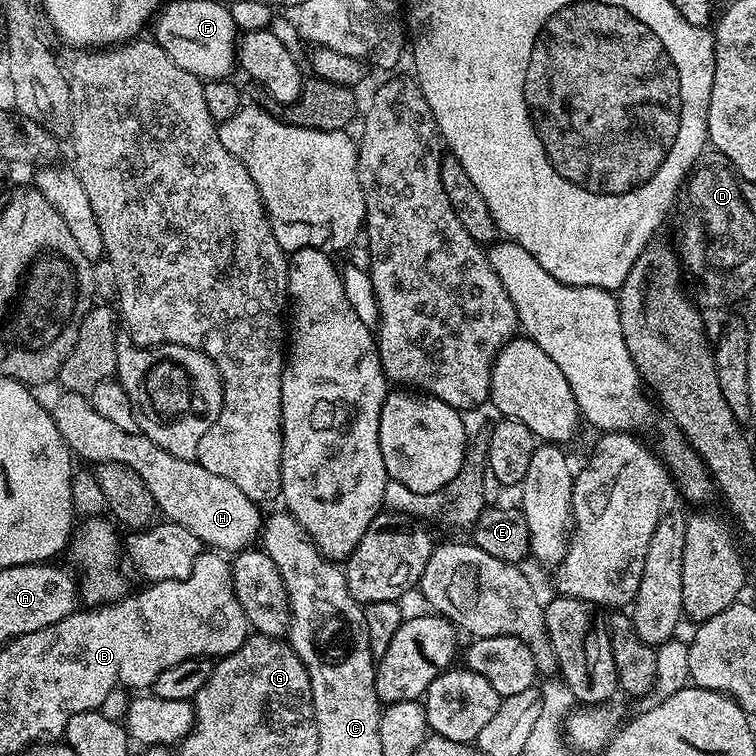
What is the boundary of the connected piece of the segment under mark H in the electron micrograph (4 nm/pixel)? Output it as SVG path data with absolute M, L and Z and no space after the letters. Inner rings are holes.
M64 392L61 397L56 405L51 405L50 411L58 426L58 432L68 443L73 457L80 459L81 456L82 459L89 460L89 465L92 466L106 462L130 466L130 470L134 470L134 474L138 474L138 478L142 478L142 482L146 482L150 494L154 494L157 509L163 515L165 512L168 515L165 517L171 523L186 526L186 530L190 530L190 534L194 534L194 538L198 538L201 545L226 554L235 554L251 547L259 539L264 521L264 516L260 514L259 510L261 507L254 500L245 496L234 482L210 473L210 470L206 470L206 466L196 463L195 460L183 460L174 458L174 454L166 454L166 450L162 450L162 446L150 442L150 438L146 438L138 430L135 432L118 430L118 426L114 426L114 422L102 418L102 414L98 414L98 410L94 410L91 399L87 395L79 392Z

